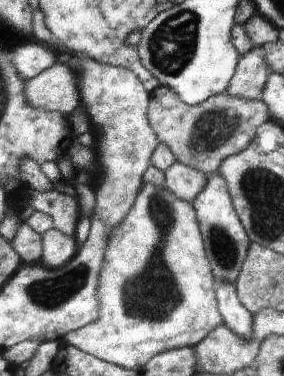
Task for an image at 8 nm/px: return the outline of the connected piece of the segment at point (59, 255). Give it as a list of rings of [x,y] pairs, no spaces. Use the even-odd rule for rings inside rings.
[[[48,229],[42,237],[44,251],[41,263],[50,268],[65,265],[77,253],[79,245],[74,236],[63,235],[59,229]]]

